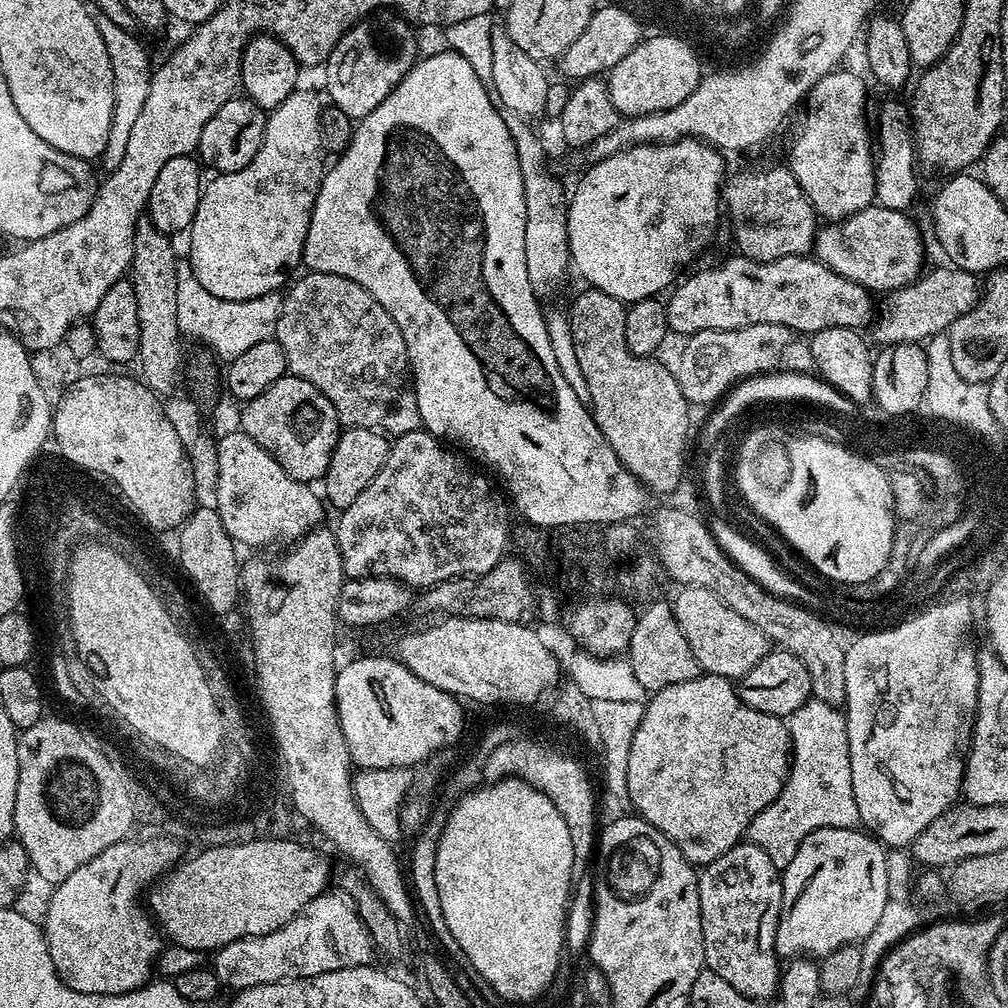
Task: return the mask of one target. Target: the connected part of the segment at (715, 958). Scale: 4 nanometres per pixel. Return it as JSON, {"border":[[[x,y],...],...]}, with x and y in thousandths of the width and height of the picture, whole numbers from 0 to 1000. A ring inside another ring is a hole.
{"border":[[[741,835],[729,837],[692,865],[701,963],[712,966],[745,992],[765,993],[774,979],[776,952],[770,947],[770,920],[776,903],[775,868],[760,843]]]}

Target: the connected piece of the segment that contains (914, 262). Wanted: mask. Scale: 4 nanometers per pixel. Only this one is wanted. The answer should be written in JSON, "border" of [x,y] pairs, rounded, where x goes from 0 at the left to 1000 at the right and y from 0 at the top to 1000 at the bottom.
{"border":[[[867,200],[863,205],[851,208],[837,218],[818,221],[810,232],[809,257],[827,268],[827,272],[835,272],[835,276],[843,276],[843,280],[851,280],[867,292],[880,292],[890,286],[898,286],[915,273],[915,267],[918,265],[917,238],[913,235],[912,224],[901,214],[903,213],[900,209],[879,207]]]}

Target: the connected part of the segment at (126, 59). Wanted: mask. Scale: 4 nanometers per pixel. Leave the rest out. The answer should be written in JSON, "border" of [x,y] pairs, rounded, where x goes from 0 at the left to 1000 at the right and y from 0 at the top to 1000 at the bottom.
{"border":[[[95,16],[97,34],[101,34],[101,43],[105,46],[105,54],[109,54],[109,69],[113,73],[113,113],[109,121],[109,133],[103,146],[101,162],[104,168],[110,169],[121,161],[125,153],[125,141],[129,137],[129,129],[137,118],[141,105],[145,102],[145,93],[149,93],[149,80],[152,68],[147,67],[147,52],[143,44],[126,28],[117,26],[117,22],[109,22],[109,18]]]}

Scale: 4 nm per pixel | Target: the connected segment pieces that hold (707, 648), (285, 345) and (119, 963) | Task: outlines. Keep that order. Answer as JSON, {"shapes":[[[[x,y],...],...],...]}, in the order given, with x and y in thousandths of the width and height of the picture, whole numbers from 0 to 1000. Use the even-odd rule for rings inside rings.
{"shapes":[[[[679,581],[674,586],[671,595],[666,596],[667,604],[677,621],[677,629],[681,629],[681,637],[685,637],[685,645],[688,645],[688,653],[692,653],[699,668],[733,676],[764,646],[762,631],[748,617],[740,617],[736,609],[724,605],[704,585]]],[[[308,269],[301,273],[290,287],[287,285],[281,291],[272,332],[280,343],[280,351],[284,351],[286,369],[323,391],[338,422],[371,425],[389,435],[418,428],[409,361],[405,358],[405,344],[399,335],[399,327],[395,327],[395,319],[383,312],[379,300],[375,300],[371,292],[359,288],[359,284],[347,280],[347,276]]],[[[119,837],[110,843],[101,843],[101,847],[89,851],[85,859],[77,859],[69,871],[51,882],[52,890],[44,905],[42,920],[46,938],[50,942],[50,954],[54,954],[54,962],[62,974],[69,978],[69,982],[77,982],[81,986],[96,984],[102,988],[112,988],[137,982],[152,971],[161,943],[161,926],[145,904],[141,890],[152,874],[164,868],[167,849],[166,844],[157,843],[153,838]]]]}

